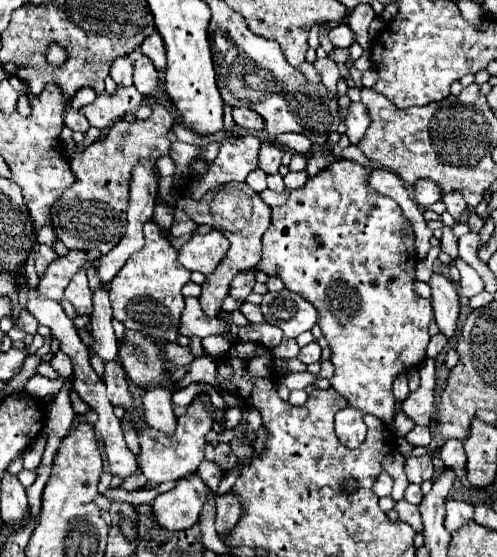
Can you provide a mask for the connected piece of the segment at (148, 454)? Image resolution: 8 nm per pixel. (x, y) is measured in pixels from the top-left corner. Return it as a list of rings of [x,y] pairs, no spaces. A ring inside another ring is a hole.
[[[200,394],[194,398],[194,402],[186,408],[184,416],[176,418],[176,430],[174,434],[164,434],[156,428],[144,426],[138,430],[138,442],[140,442],[140,452],[138,452],[138,466],[142,468],[144,476],[148,478],[150,484],[162,484],[168,480],[178,480],[188,474],[194,474],[200,462],[204,460],[204,448],[206,448],[206,434],[214,428],[214,422],[222,424],[224,422],[224,410],[218,410],[212,406],[208,394]]]

